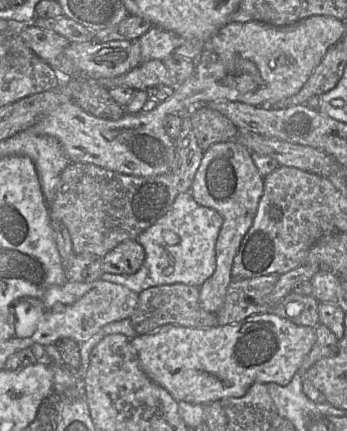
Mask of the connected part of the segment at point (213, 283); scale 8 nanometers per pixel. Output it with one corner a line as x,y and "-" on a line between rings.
237,141
216,143
204,152
190,193
198,204
214,209
223,217
215,246
215,271
199,287
199,304
207,312
216,314
223,306
227,288
232,281
234,257
256,216
263,184
264,177
255,166
251,152

